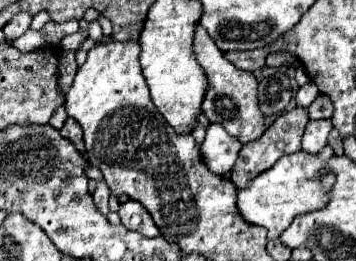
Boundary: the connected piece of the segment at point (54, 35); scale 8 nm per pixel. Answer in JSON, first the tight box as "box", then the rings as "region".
{"box":[41,19,79,43],"region":[[[73,19],[73,21],[67,21],[67,23],[55,23],[55,21],[49,21],[45,23],[45,27],[41,29],[47,37],[47,41],[53,41],[53,43],[59,43],[63,37],[71,35],[71,33],[77,33],[79,31],[79,23]]]}

